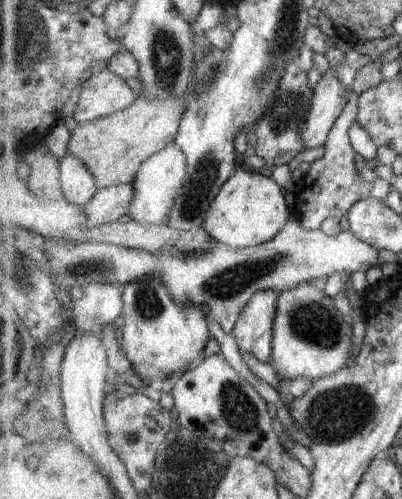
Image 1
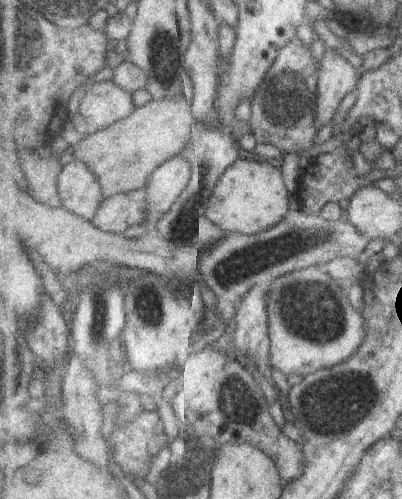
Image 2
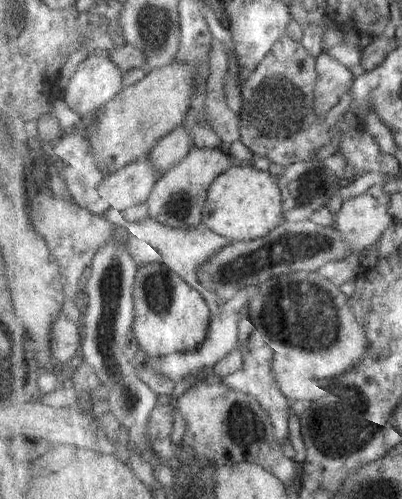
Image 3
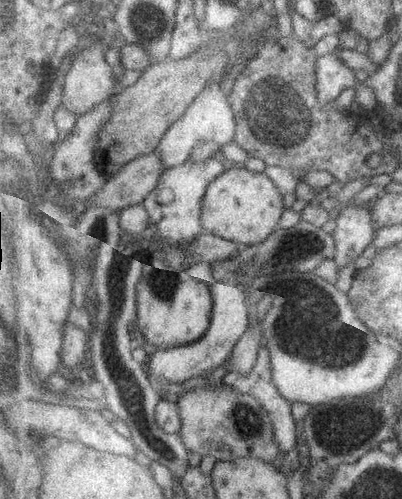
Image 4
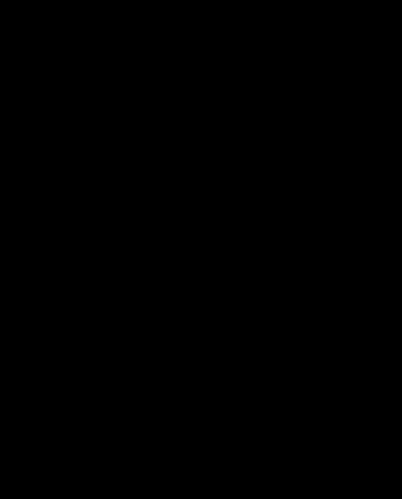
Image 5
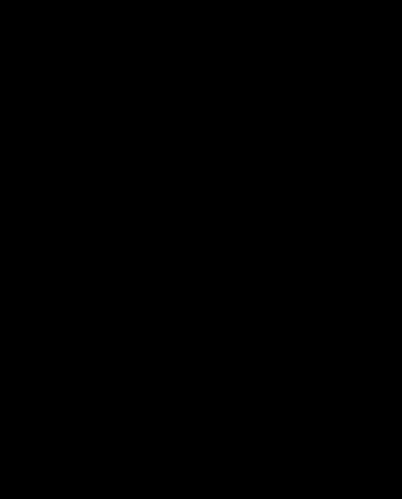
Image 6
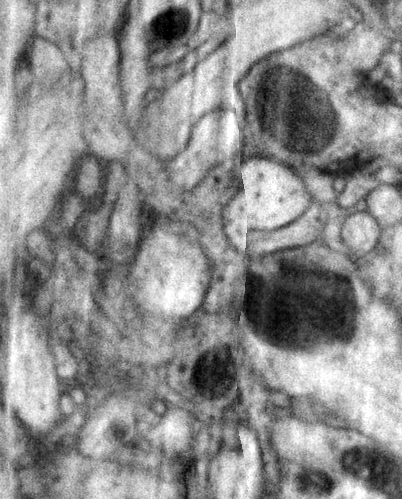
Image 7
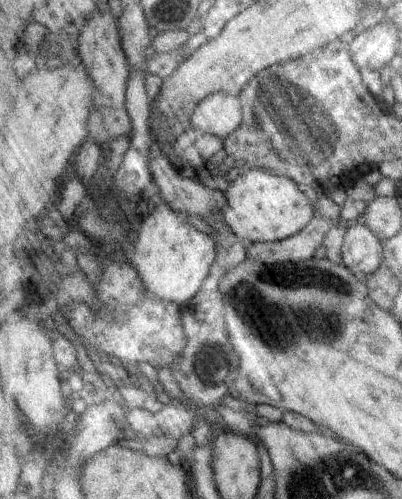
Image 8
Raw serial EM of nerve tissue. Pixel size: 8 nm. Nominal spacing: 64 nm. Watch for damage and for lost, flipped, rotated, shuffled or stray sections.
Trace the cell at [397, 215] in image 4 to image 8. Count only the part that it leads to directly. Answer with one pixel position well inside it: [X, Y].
[385, 217]

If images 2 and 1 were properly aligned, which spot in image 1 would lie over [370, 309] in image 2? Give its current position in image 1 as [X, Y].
[370, 322]

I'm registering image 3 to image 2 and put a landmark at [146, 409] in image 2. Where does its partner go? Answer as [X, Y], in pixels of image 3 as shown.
[155, 403]

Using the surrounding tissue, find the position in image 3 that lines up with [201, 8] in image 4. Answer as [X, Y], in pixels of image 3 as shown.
[205, 6]

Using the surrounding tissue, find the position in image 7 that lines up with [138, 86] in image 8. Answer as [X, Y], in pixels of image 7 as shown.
[138, 99]

